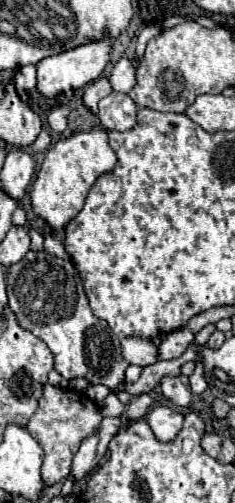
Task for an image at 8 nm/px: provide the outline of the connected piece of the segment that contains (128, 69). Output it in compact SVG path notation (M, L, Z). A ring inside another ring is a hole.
M121 57L121 59L115 63L115 67L113 67L109 79L111 79L113 91L129 93L129 91L135 87L135 83L137 83L133 63L131 63L127 57Z

